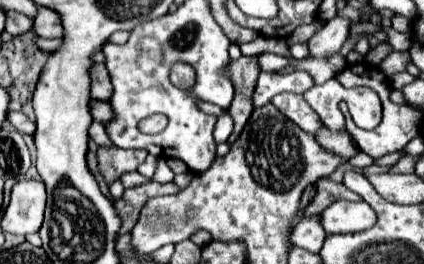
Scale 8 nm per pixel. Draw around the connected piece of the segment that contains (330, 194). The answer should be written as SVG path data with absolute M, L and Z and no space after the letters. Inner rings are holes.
M328 178L318 180L316 186L318 186L318 192L316 192L314 200L310 202L310 206L306 208L306 212L304 212L306 216L324 212L324 210L326 210L332 202L336 202L336 200L352 200L352 202L360 200L360 196L358 196L356 192L352 192L352 190L348 190L344 184L332 182L332 180L328 180Z

